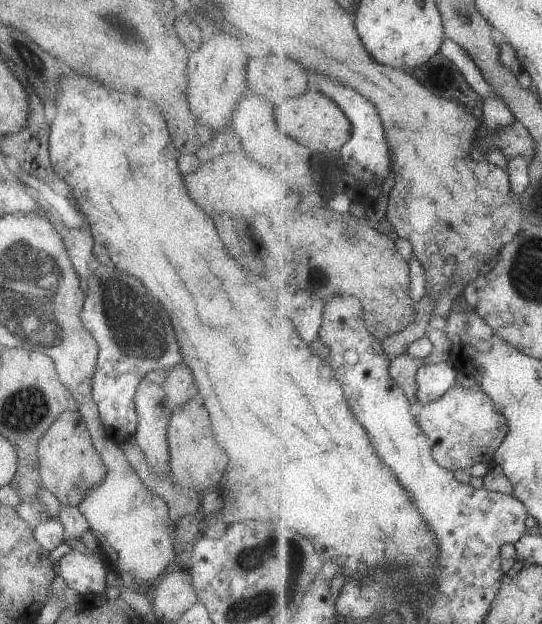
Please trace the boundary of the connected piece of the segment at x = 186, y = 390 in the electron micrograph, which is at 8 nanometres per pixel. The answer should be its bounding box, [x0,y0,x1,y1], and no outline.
[160,365,199,408]

